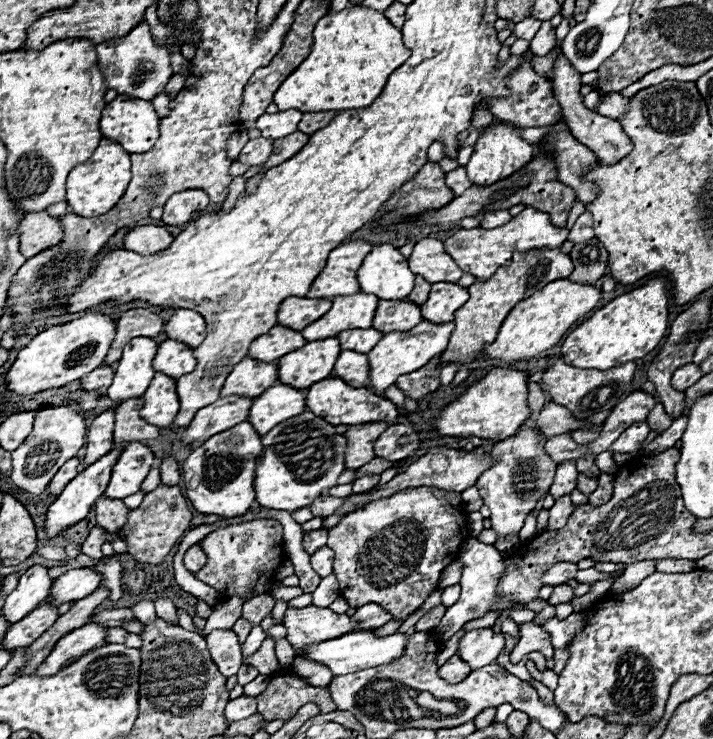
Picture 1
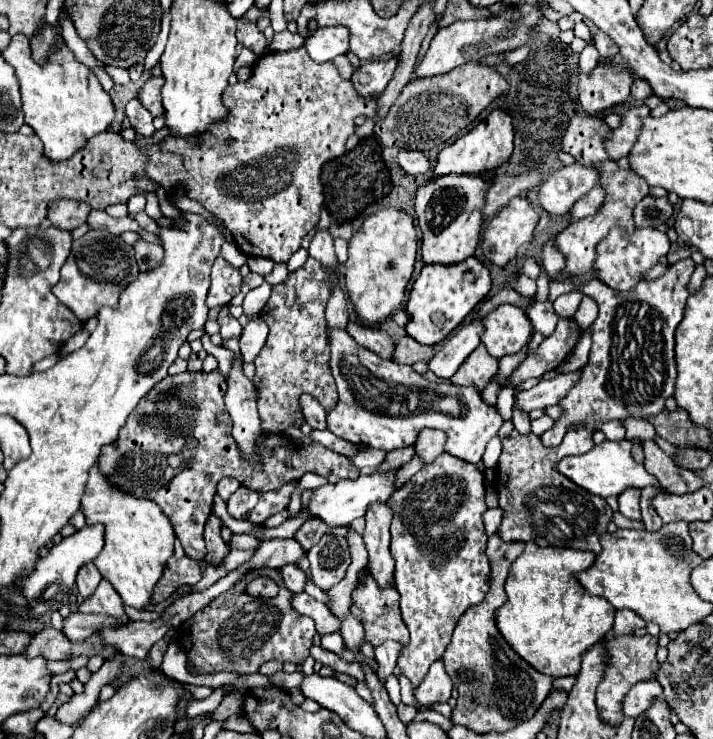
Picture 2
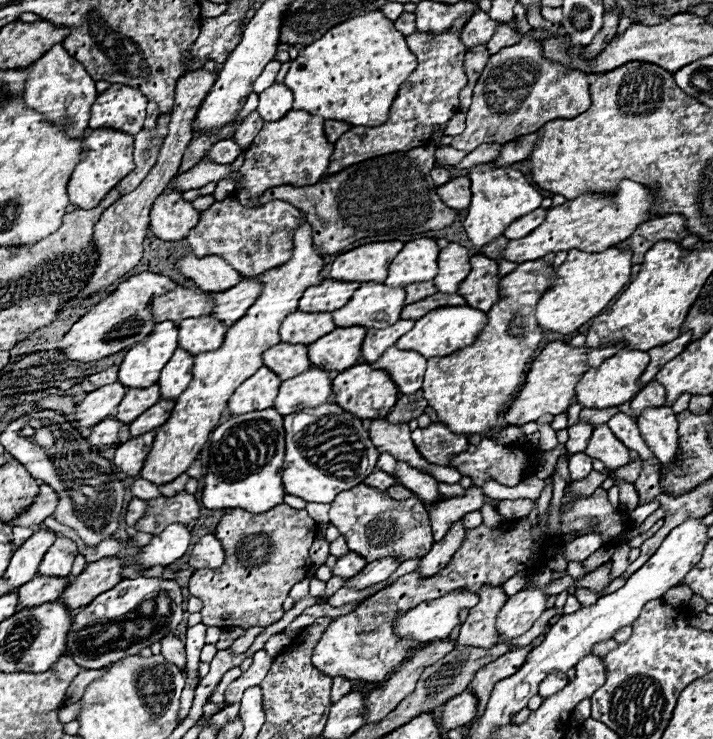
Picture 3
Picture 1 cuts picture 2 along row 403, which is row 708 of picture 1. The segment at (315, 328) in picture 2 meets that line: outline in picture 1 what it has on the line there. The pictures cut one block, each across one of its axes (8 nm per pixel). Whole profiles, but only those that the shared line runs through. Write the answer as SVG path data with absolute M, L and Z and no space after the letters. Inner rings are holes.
M286 668L282 674L274 674L268 688L256 696L258 702L258 714L264 716L264 720L288 720L300 710L300 706L314 702L320 706L320 714L328 714L336 710L336 704L328 690L320 690L314 686L308 686L304 678L298 678L290 668Z

